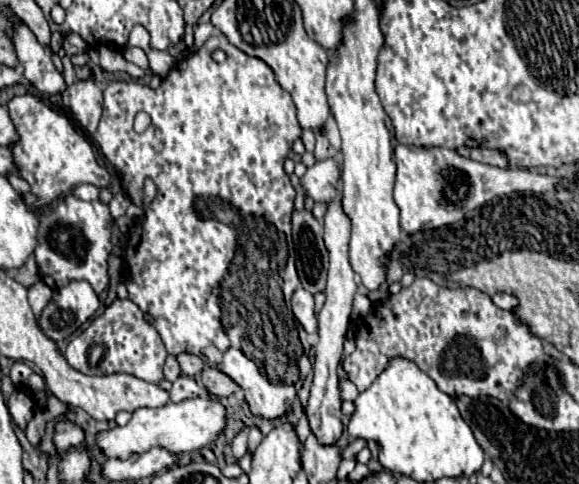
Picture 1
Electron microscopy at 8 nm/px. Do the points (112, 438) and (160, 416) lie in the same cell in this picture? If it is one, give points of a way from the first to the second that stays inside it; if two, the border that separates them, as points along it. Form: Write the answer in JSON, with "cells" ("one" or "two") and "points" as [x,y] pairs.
{"cells":"one","points":[[143,433]]}

